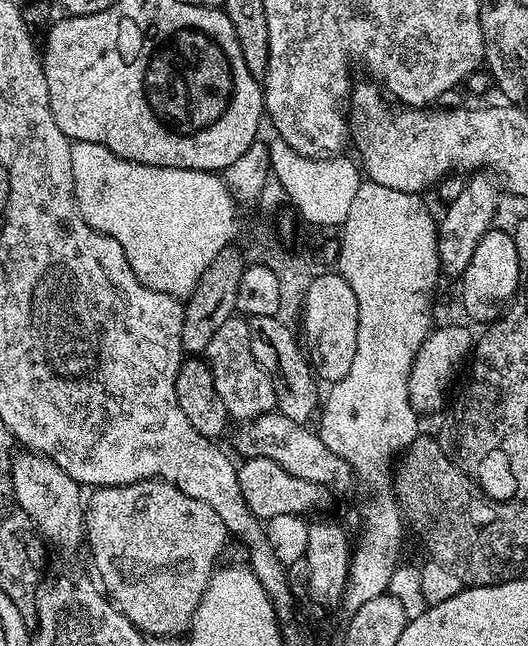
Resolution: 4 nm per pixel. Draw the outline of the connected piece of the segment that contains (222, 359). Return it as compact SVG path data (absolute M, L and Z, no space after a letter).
M237 314L222 322L222 327L215 332L214 338L210 338L206 359L214 374L214 390L218 390L233 421L247 422L275 409L272 379L260 365L258 358L254 358L254 350L250 350L250 326L245 317Z

